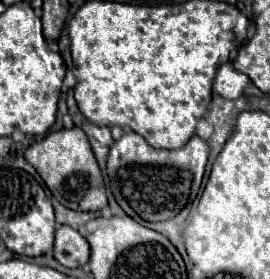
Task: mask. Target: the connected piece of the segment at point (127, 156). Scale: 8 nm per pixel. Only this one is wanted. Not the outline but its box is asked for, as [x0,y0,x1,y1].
[107,132,209,222]

